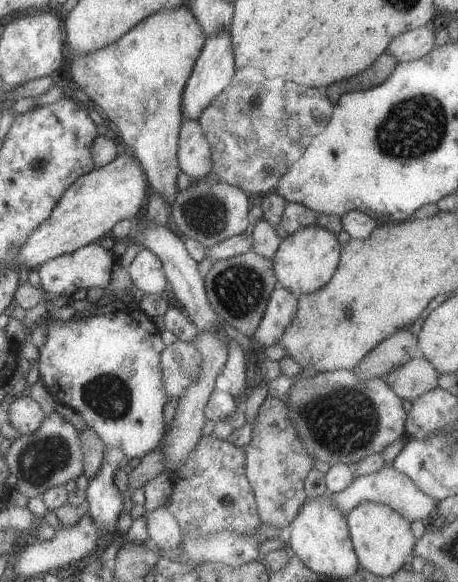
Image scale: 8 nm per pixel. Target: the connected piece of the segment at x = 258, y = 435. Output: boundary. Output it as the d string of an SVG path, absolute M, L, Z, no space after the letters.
M289 390L283 397L267 393L261 402L251 440L243 446L245 473L254 493L256 510L261 524L286 532L298 507L306 500L304 479L314 461L305 451L296 429L288 418Z

